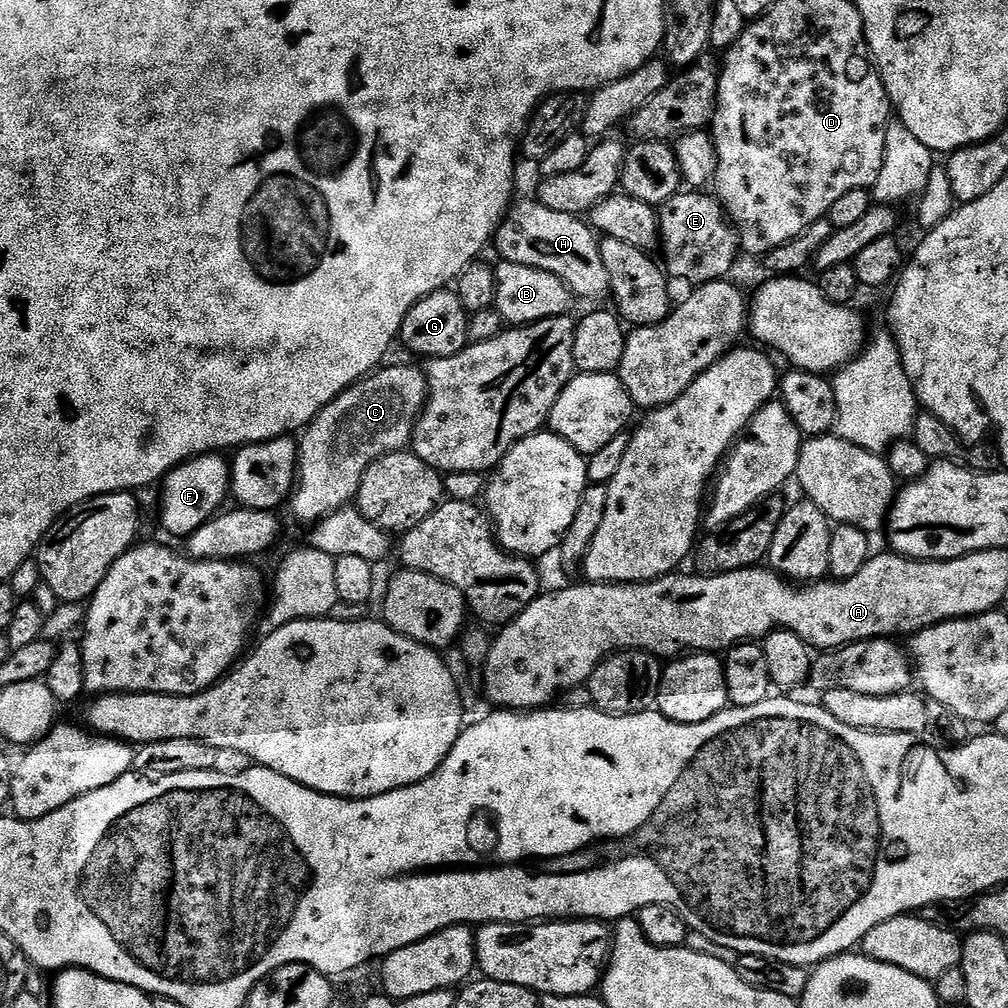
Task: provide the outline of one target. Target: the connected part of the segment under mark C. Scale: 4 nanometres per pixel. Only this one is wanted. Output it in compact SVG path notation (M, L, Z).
M396 364L393 368L389 366L381 367L379 370L367 375L364 379L359 380L357 384L351 384L341 396L337 396L327 404L324 409L319 412L318 415L312 419L311 424L307 428L303 429L302 435L298 440L298 447L300 450L300 463L298 465L298 483L290 497L290 505L292 504L292 512L301 520L302 523L308 524L307 526L315 525L316 521L324 520L331 512L337 512L339 508L345 507L349 502L355 501L358 490L360 489L360 483L364 477L364 471L371 466L375 460L380 456L385 456L391 452L405 451L411 445L412 435L416 429L416 423L420 417L421 412L424 410L424 404L428 401L428 384L424 380L424 373L419 367L407 368L404 364Z

